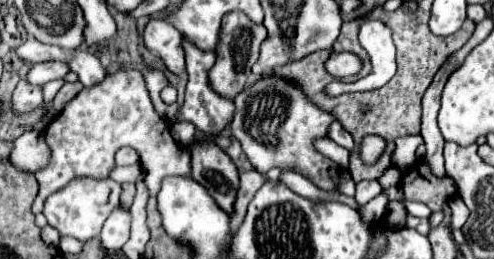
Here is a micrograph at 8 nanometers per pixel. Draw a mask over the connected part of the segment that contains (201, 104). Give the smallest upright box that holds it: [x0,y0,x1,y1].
[175,42,235,136]

